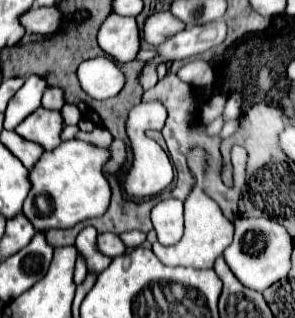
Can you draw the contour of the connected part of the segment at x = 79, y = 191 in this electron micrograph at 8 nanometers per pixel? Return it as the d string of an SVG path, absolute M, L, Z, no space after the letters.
M78 138L66 140L58 148L44 152L30 170L32 190L24 202L24 214L30 218L34 228L72 228L78 222L100 218L108 210L112 196L110 182L102 172L110 158L110 148L100 148Z

